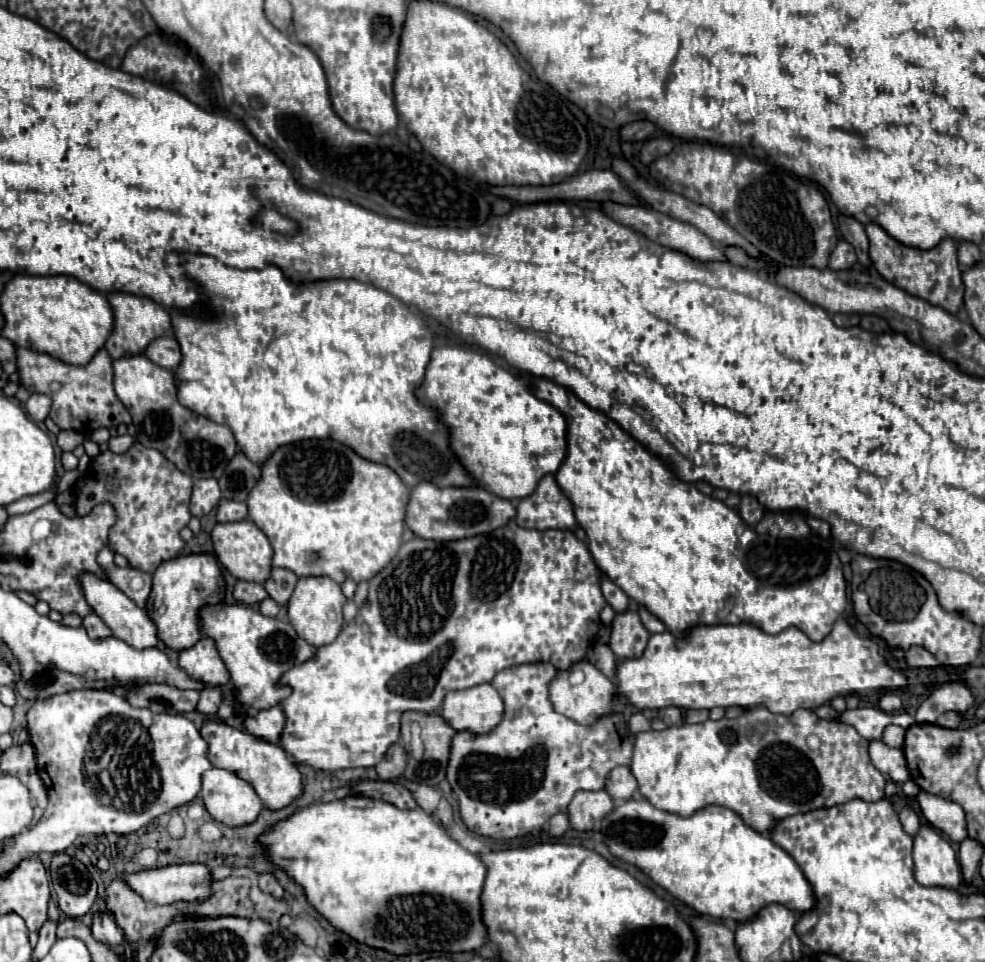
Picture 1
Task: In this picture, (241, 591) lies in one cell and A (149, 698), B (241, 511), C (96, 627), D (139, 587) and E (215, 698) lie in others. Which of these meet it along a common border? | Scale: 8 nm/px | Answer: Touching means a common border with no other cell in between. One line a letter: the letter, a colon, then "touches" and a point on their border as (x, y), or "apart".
A: apart
B: apart
C: apart
D: apart
E: apart

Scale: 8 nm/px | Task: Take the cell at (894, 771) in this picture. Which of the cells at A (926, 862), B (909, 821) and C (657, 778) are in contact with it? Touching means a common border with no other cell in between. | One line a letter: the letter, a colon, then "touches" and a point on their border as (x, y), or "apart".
A: apart
B: apart
C: touches (873, 763)

